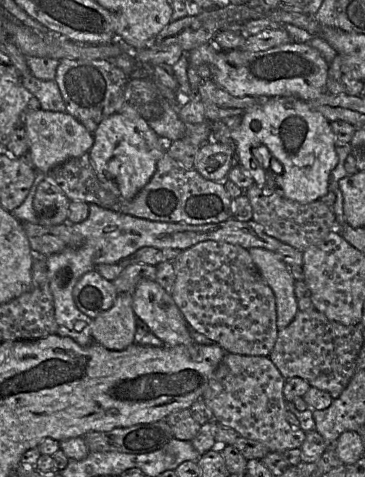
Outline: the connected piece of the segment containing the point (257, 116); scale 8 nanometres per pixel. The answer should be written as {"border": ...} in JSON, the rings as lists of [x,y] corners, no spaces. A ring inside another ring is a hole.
{"border":[[[295,96],[271,97],[265,104],[242,115],[242,122],[237,129],[231,133],[235,144],[235,162],[241,165],[262,188],[264,193],[273,190],[288,200],[307,204],[320,200],[329,192],[329,180],[333,169],[338,163],[335,150],[335,136],[328,121],[321,113],[312,109],[307,101]],[[265,146],[282,166],[282,173],[276,174],[269,168],[263,167],[254,156],[254,149]]]}

